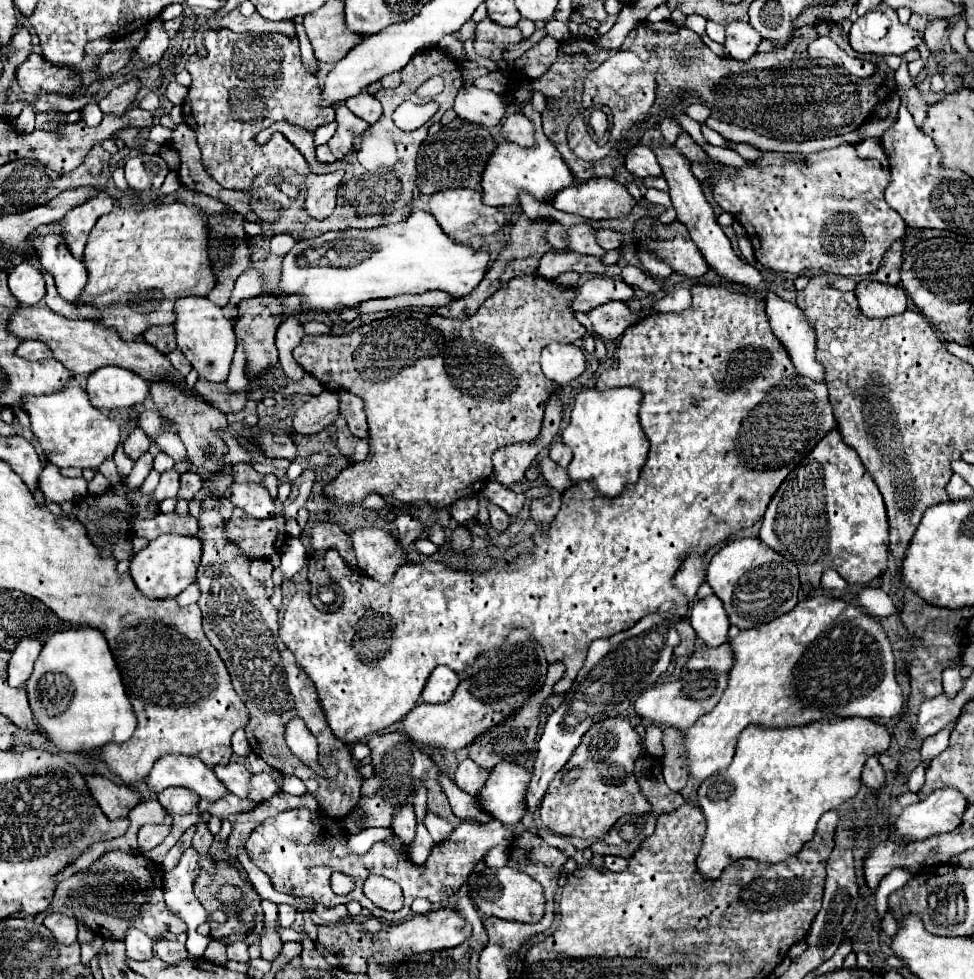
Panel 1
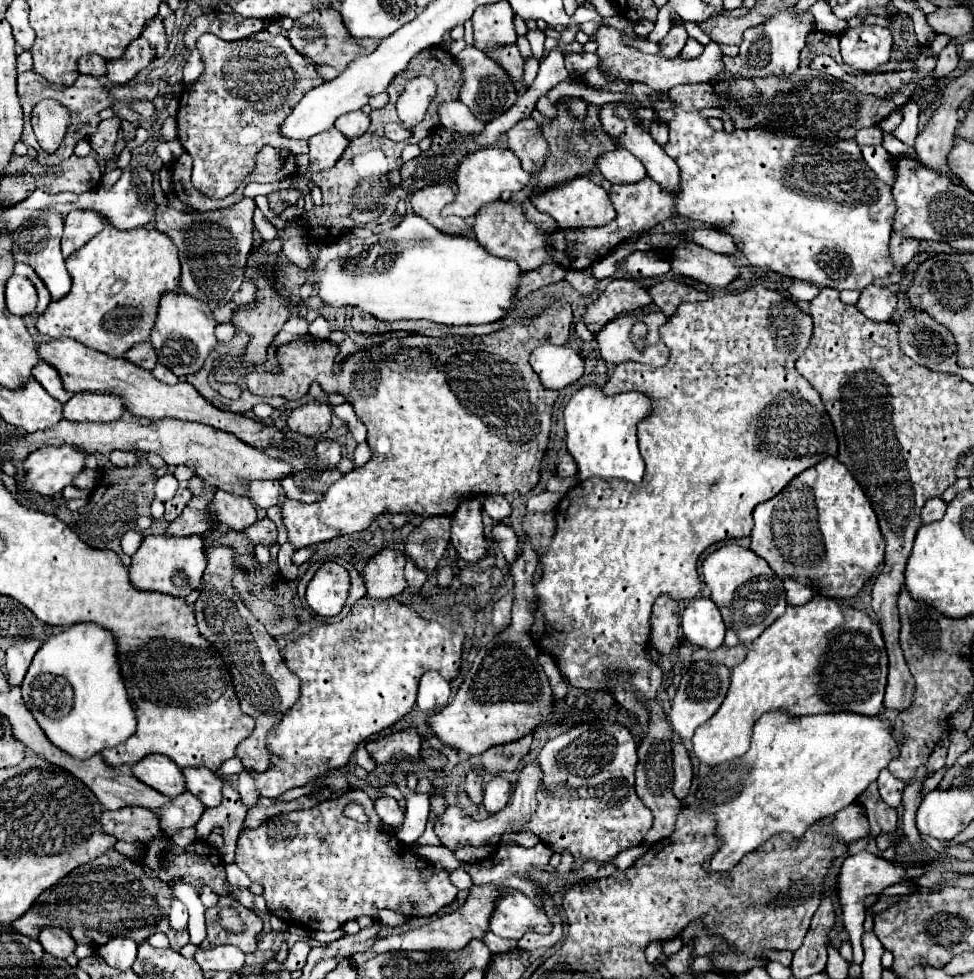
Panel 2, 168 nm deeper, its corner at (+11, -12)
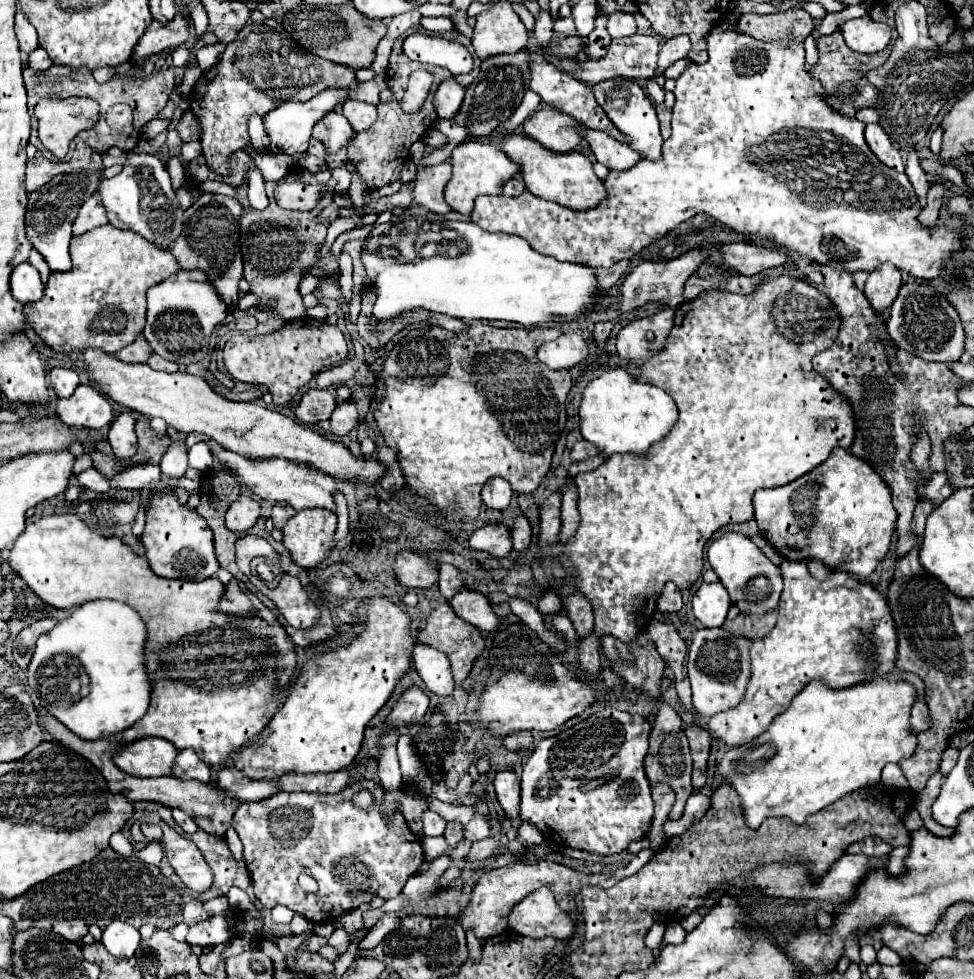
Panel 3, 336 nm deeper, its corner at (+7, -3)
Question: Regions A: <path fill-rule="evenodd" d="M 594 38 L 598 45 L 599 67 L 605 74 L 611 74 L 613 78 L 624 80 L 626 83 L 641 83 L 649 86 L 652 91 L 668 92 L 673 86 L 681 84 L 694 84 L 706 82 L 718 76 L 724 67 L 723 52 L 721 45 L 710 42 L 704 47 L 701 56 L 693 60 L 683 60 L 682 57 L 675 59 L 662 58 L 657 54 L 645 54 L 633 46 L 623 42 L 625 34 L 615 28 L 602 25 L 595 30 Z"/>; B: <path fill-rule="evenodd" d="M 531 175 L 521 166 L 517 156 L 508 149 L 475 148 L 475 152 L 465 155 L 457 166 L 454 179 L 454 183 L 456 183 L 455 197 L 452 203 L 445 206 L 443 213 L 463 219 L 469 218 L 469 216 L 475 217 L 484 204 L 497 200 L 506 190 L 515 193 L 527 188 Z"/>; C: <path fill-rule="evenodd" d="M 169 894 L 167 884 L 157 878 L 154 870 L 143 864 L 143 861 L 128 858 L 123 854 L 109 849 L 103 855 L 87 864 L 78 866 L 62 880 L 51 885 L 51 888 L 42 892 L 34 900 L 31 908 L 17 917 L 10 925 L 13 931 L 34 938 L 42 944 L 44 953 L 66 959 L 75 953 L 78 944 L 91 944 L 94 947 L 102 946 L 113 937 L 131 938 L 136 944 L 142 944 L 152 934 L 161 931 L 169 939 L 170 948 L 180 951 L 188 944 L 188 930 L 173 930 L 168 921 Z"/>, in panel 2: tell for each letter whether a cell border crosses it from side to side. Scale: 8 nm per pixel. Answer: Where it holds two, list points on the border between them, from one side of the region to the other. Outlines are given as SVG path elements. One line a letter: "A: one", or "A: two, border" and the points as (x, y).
A: one
B: one
C: two, border (38, 939), (37, 936), (46, 926), (56, 926), (64, 929), (77, 945)

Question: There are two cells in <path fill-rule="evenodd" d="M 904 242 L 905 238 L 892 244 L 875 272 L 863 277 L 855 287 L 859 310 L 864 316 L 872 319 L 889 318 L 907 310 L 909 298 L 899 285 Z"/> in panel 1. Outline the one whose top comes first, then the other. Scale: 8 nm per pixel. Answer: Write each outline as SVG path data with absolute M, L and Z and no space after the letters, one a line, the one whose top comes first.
M905 238L897 240L897 243L892 244L891 248L888 248L888 251L884 253L880 266L868 276L885 286L899 285L899 269L903 260L904 242Z
M865 276L854 292L860 312L868 318L889 318L907 310L909 298L900 285L885 286Z

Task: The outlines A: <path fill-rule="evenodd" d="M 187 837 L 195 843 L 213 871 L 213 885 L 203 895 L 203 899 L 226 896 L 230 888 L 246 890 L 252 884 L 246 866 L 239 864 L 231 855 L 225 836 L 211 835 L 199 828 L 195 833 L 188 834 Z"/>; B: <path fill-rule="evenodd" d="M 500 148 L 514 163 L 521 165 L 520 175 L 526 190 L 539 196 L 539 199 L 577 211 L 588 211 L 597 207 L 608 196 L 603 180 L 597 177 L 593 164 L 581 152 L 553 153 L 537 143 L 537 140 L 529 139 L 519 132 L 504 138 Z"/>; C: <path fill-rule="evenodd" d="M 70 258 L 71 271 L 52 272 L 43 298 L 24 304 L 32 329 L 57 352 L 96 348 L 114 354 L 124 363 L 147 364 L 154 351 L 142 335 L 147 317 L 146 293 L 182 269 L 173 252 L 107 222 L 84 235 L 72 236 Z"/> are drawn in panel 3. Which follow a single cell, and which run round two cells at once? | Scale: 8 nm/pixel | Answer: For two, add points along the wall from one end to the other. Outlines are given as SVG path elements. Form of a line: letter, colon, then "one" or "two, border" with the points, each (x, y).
A: one
B: one
C: two, border (141, 334), (127, 344), (114, 354)

